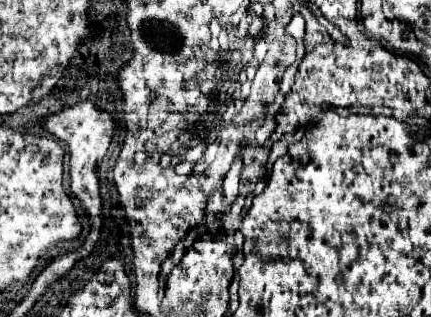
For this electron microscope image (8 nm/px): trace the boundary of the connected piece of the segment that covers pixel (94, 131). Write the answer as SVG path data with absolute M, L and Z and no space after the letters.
M86 100L72 108L64 108L58 114L52 114L44 120L44 128L50 134L56 134L58 140L66 142L70 146L70 178L72 178L72 192L82 202L84 210L90 212L90 234L94 244L100 246L100 212L98 212L98 198L100 198L100 176L98 176L98 162L100 156L106 154L112 134L114 134L114 118L100 110L94 102Z

